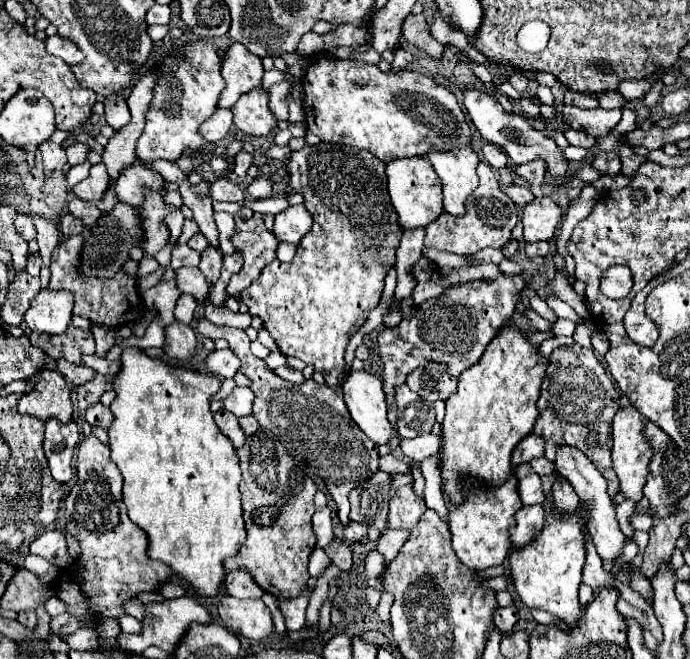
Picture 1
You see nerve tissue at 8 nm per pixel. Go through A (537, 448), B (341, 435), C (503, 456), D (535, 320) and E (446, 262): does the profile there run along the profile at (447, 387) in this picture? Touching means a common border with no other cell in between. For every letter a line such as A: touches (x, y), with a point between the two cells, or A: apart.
A: apart
B: apart
C: touches (454, 391)
D: apart
E: apart

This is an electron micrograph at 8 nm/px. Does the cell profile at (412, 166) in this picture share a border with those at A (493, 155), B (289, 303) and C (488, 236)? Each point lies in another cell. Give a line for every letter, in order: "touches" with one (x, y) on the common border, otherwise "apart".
A: apart
B: touches (389, 200)
C: touches (434, 220)

